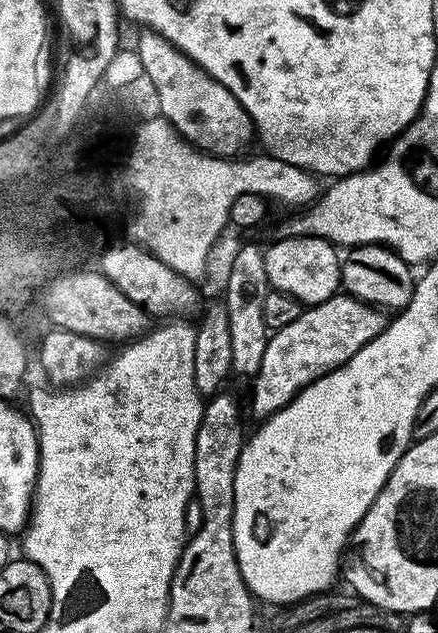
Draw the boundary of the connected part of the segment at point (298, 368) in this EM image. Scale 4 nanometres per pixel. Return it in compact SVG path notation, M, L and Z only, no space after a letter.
M338 292L327 300L314 302L308 308L302 309L301 315L287 328L279 328L269 335L269 343L263 352L262 363L259 364L257 375L251 381L253 388L253 414L257 420L264 420L285 407L296 394L306 390L315 380L330 374L335 368L347 364L359 348L371 344L379 332L383 332L387 325L386 311L380 306L368 306L366 302L360 302L358 298L352 298L349 294Z

